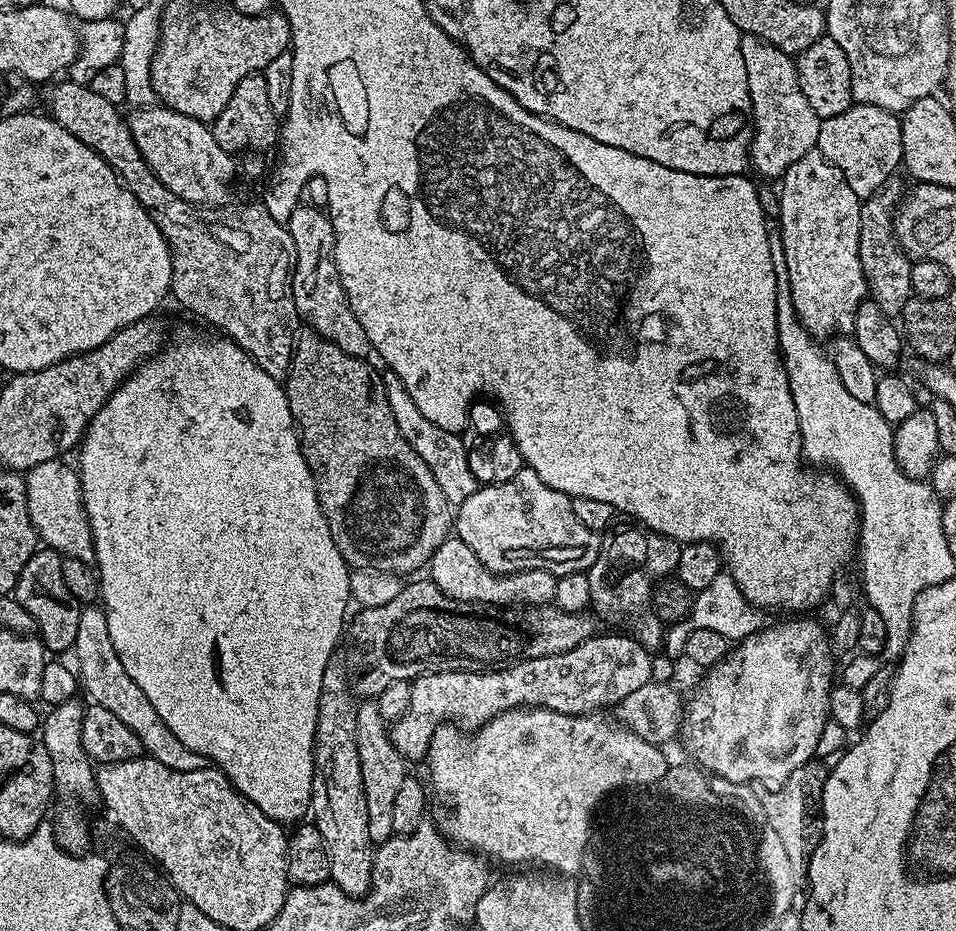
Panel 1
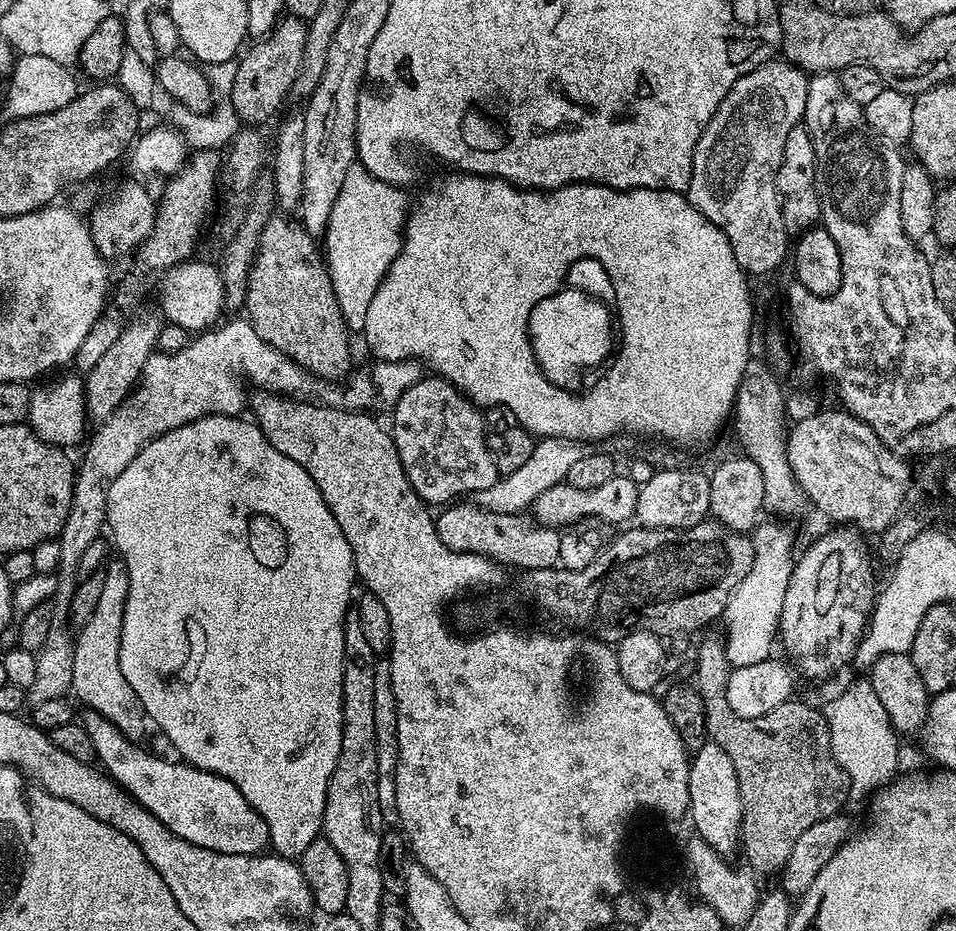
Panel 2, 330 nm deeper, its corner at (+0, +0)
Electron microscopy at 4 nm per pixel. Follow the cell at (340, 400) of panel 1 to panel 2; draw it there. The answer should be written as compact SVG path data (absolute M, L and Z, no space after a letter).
M284 214L273 215L272 219L266 222L260 235L256 260L252 263L248 275L247 319L267 344L274 346L294 362L298 362L298 366L313 372L323 380L339 381L347 377L350 372L350 367L348 368L348 363L352 360L352 352L348 349L350 329L340 313L328 266L324 262L317 241L305 230L299 219L287 220L280 215Z

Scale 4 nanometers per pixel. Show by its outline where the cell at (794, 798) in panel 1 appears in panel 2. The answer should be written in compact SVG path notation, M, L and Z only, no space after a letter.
M719 635L708 636L697 643L694 648L696 656L695 687L700 689L704 698L704 713L708 727L708 740L722 746L726 754L730 754L730 762L734 762L734 774L738 778L740 805L744 818L740 822L742 837L742 853L748 858L747 867L753 873L776 872L784 867L786 858L790 858L790 850L794 850L794 842L814 822L822 822L826 818L837 815L844 803L849 803L848 775L834 758L828 717L823 711L803 704L799 698L787 700L782 706L770 710L770 714L762 714L762 718L742 718L730 710L726 702L726 682L730 665L726 658L724 641Z

